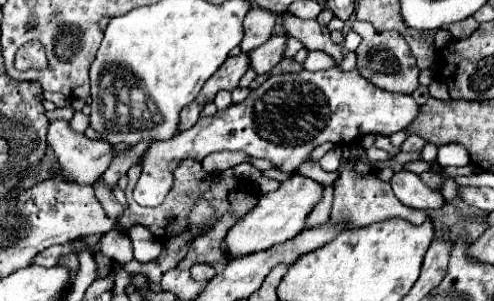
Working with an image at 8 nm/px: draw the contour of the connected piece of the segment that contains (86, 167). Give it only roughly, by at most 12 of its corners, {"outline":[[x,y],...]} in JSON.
{"outline":[[50,121],[48,145],[70,183],[92,183],[114,157],[106,141]]}

